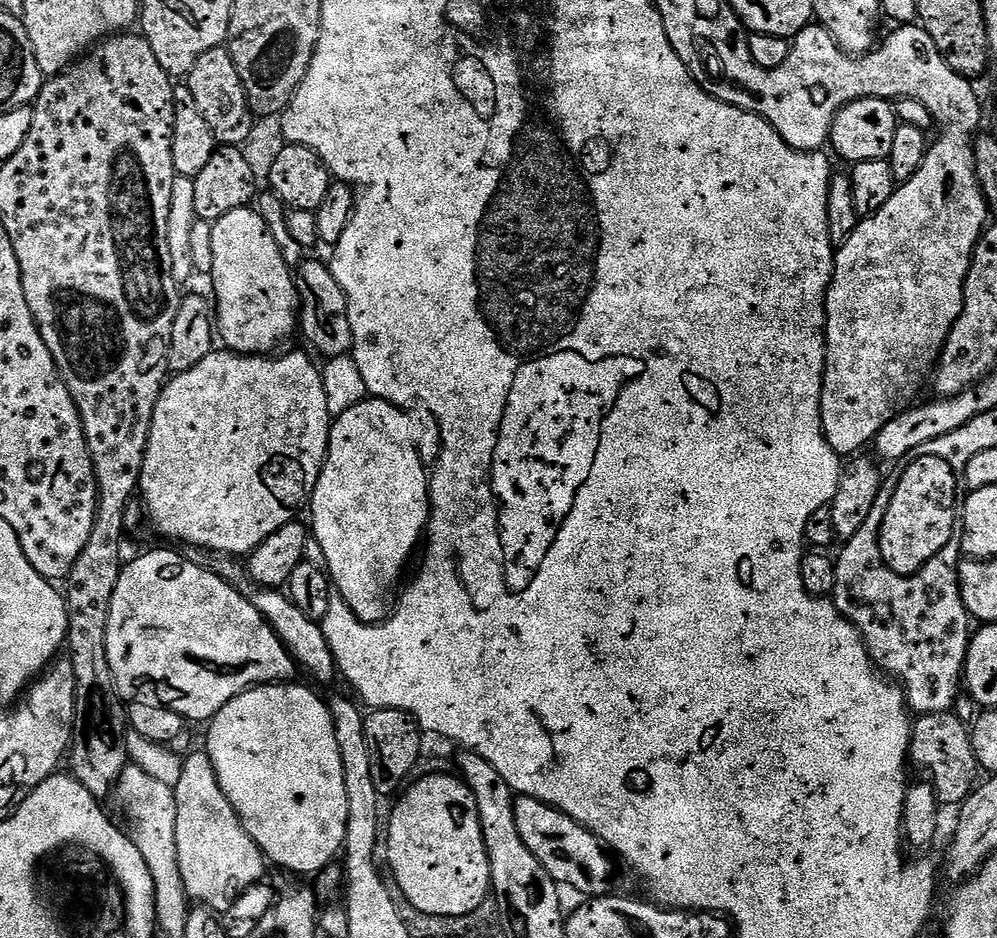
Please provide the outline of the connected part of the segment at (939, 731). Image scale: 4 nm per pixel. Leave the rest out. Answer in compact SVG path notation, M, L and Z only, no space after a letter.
M953 711L917 715L912 726L912 741L908 747L908 754L911 763L917 764L928 775L925 776L927 783L936 791L941 805L959 806L974 790L978 765L974 758L972 733L969 725L959 720Z

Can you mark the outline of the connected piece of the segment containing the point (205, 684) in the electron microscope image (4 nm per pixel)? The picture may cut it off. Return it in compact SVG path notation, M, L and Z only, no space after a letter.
M160 548L157 552L148 552L145 556L140 556L137 560L132 560L123 565L118 578L118 586L114 586L114 598L110 602L110 618L106 626L106 654L110 658L110 670L116 683L116 690L125 701L132 702L141 695L143 688L149 688L152 692L160 692L159 699L163 703L172 706L178 714L182 714L185 721L204 720L211 721L213 716L226 706L235 696L241 696L249 688L257 687L261 684L279 684L281 682L292 682L297 679L298 665L288 652L288 647L277 638L275 630L269 626L268 621L258 614L258 610L253 606L251 599L247 595L240 593L241 589L235 584L228 584L222 578L218 578L207 568L198 566L187 555L179 556L176 552L167 552Z

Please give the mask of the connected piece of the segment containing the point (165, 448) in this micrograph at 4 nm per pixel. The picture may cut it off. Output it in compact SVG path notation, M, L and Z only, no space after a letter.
M213 350L198 362L198 366L190 366L190 370L175 373L165 383L160 392L158 402L154 406L154 418L150 426L150 438L144 455L144 465L140 475L139 491L144 492L143 507L147 519L164 536L172 540L181 540L184 544L193 544L196 550L207 550L233 558L247 557L274 530L282 530L282 526L293 523L297 519L296 511L309 503L314 486L320 477L320 467L324 465L324 455L328 452L328 435L332 429L334 417L327 410L326 390L323 389L321 369L311 360L307 351L288 352L285 356L277 354L261 354L259 356L241 356L231 350Z

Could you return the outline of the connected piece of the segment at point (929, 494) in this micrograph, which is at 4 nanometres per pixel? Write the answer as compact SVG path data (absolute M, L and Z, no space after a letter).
M915 455L911 460L913 460L897 477L896 488L894 492L894 497L891 498L890 506L887 507L887 512L883 516L883 524L880 527L880 540L879 540L879 552L880 557L882 557L884 565L888 569L894 570L899 576L912 576L916 573L922 566L928 563L928 560L932 557L936 557L938 553L945 551L951 544L949 544L952 538L952 530L954 528L954 504L958 502L958 496L956 500L956 484L958 488L958 476L956 470L950 466L945 459L938 458L936 455Z

